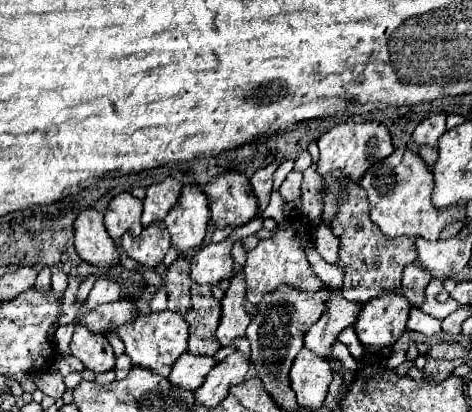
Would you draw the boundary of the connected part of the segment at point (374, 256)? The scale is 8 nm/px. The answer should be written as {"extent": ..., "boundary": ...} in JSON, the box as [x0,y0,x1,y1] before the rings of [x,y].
{"extent":[334,184,416,304],"boundary":[[[352,184],[348,190],[348,200],[344,200],[334,222],[334,234],[340,238],[340,266],[344,268],[342,290],[352,302],[364,304],[384,290],[398,290],[404,268],[416,260],[414,238],[398,236],[390,240],[372,222],[366,192],[358,184]]]}

